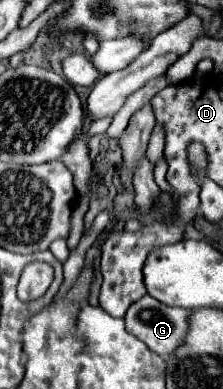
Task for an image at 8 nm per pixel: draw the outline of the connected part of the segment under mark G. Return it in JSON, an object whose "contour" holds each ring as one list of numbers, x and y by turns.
{"contour":[[144,296,138,302,134,302,126,312,126,330,134,336,138,336,152,352,156,352,162,358,168,358,170,352,180,348,184,344,186,332,188,332,188,316,190,312,184,308,170,308,152,296]]}

